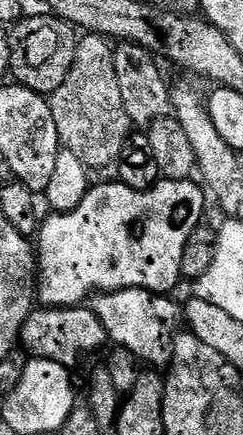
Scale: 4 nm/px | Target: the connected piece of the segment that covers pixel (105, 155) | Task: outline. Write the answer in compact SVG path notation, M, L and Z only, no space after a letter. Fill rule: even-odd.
M85 33L76 43L74 64L66 80L62 80L62 88L50 95L61 147L74 152L74 156L93 171L111 162L112 165L119 163L122 148L134 130L130 116L126 116L126 107L122 105L112 51L109 39Z

